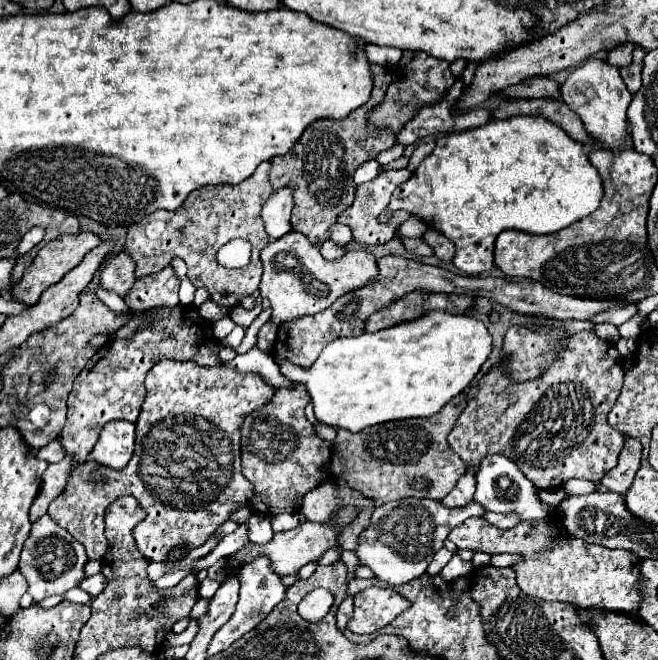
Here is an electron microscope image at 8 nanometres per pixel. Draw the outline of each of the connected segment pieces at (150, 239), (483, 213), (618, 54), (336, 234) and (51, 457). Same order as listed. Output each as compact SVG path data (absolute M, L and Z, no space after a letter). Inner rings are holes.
M262 162L256 172L240 184L198 188L190 192L178 210L156 210L140 222L132 224L126 234L126 252L136 260L136 278L156 274L170 266L172 258L182 258L188 266L188 280L196 288L204 286L210 292L210 300L222 306L232 308L244 294L258 290L262 276L262 262L258 254L270 240L260 218L260 210L272 192L268 172L270 162ZM232 238L246 238L252 244L252 258L246 268L228 270L216 262L218 248Z
M512 116L512 118L506 118L506 120L492 120L492 122L486 122L478 128L470 128L466 132L450 132L450 134L440 134L438 140L436 140L436 148L434 152L422 160L422 164L412 172L412 178L398 186L398 190L394 190L392 198L390 198L390 204L388 204L388 212L380 214L380 222L388 222L390 220L390 214L394 214L394 210L408 210L410 214L416 214L420 216L430 228L442 232L448 240L454 242L456 246L456 252L454 252L454 260L452 264L464 272L464 274L472 274L472 276L478 276L482 272L488 272L492 266L494 266L494 242L496 242L496 236L504 230L522 230L522 232L528 232L528 234L554 234L562 228L568 228L570 224L586 218L588 214L592 214L598 206L600 206L600 200L604 196L604 188L602 188L602 178L598 174L598 170L590 164L588 160L588 152L586 148L572 140L560 126L552 124L550 120L542 118L542 116Z
M624 42L624 44L616 46L614 50L610 50L606 60L608 60L608 64L612 64L612 66L624 68L624 66L628 66L628 64L632 62L632 50L634 50L634 44Z
M334 224L334 230L330 230L330 240L338 242L340 246L346 246L348 242L352 242L352 232L344 224Z
M56 440L56 442L50 442L44 448L40 448L38 450L38 458L46 460L46 462L60 462L64 458L64 450L62 450L60 442Z

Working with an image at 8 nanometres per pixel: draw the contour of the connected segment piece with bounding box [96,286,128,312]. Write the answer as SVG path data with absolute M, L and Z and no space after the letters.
M102 286L96 288L96 296L98 296L110 310L116 310L116 312L126 312L126 310L128 310L128 306L124 304L124 300L122 300L118 294L114 294L114 292L110 292L110 290L104 290Z

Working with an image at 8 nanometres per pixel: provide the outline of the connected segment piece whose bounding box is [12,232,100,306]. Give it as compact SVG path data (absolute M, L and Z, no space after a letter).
M80 232L80 234L74 234L74 236L62 236L62 238L56 238L54 242L48 242L44 248L40 248L40 252L36 254L34 262L26 268L24 276L20 282L16 282L16 286L12 288L14 294L12 294L12 300L16 302L22 302L22 304L36 304L40 294L50 288L52 284L56 284L58 280L62 280L64 274L68 274L74 266L78 266L78 262L82 262L82 258L86 256L86 252L90 252L94 246L100 244L100 238L96 234L90 234L90 232Z

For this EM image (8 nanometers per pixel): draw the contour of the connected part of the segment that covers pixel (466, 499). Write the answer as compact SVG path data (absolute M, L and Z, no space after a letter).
M466 472L466 474L458 480L456 488L442 500L442 504L448 506L448 508L460 508L460 506L466 506L466 504L470 504L470 502L474 500L474 492L476 492L476 486L474 486L474 474Z

